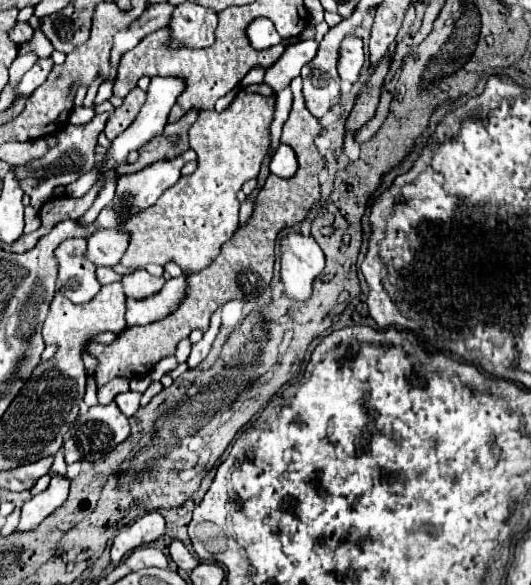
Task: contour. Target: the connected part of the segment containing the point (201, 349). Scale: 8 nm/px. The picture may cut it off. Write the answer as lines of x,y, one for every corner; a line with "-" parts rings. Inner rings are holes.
217,309
217,313
213,313
211,323
209,323
209,329
203,333
203,339
193,345
191,355
189,355
189,359
187,359
187,363
189,363
191,369
197,367
197,365
207,357
207,353
209,353
209,349
211,349
211,345
213,345
213,339
215,339
217,333
219,333
219,327
221,327
221,309

